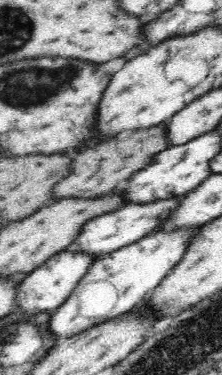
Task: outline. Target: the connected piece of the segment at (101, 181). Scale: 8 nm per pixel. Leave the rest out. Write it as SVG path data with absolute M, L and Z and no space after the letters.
M165 123L128 134L123 133L112 140L99 142L84 152L72 155L69 175L53 185L50 202L65 198L98 198L117 191L128 181L132 173L148 166L156 153L168 148L167 140L163 137L165 137Z

